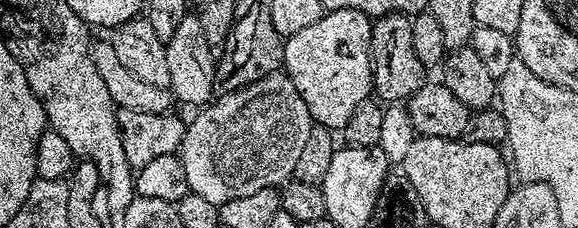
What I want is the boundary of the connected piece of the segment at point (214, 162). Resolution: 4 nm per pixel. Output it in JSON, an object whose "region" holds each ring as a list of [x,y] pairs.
{"region":[[[281,71],[269,73],[255,83],[244,85],[242,89],[221,93],[198,113],[201,114],[185,126],[179,156],[183,171],[187,171],[190,193],[203,195],[203,199],[219,207],[227,203],[227,199],[240,199],[243,195],[272,189],[290,180],[295,171],[295,163],[307,143],[307,135],[311,135],[315,124],[307,111],[307,103],[303,103],[303,95]]]}

